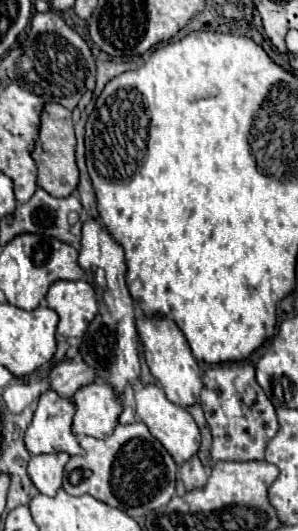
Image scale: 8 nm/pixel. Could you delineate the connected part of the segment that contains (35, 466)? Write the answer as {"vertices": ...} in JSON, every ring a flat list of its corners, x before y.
{"vertices":[[54,453,54,455,34,455,28,463,30,481,42,495,54,497,62,487,62,471,68,463,70,455]]}

